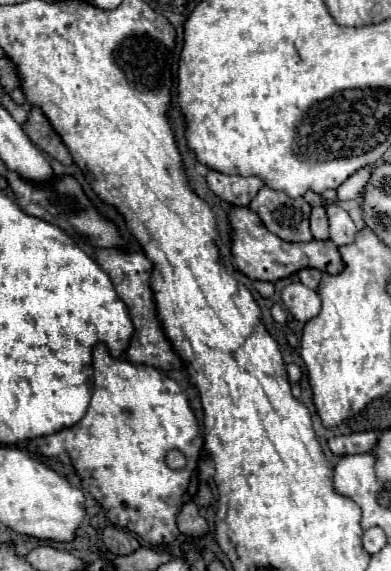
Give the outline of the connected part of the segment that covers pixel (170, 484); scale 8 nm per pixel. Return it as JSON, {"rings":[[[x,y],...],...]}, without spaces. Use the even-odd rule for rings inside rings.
{"rings":[[[97,342],[93,346],[93,396],[87,414],[75,426],[31,440],[27,448],[31,454],[41,454],[59,462],[73,464],[83,488],[89,490],[91,496],[107,510],[107,518],[115,526],[137,534],[147,546],[167,548],[179,538],[175,516],[181,506],[191,502],[197,494],[197,462],[203,440],[199,440],[199,424],[181,386],[169,376],[163,376],[153,366],[115,360],[109,356],[107,346]],[[171,448],[177,448],[185,454],[185,468],[171,470],[165,464],[165,454]]]}

